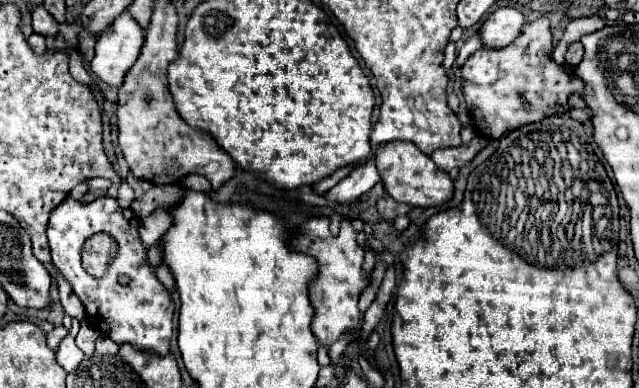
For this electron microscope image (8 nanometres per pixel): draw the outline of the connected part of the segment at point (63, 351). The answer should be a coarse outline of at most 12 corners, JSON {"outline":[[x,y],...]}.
{"outline":[[67,334],[57,350],[57,362],[73,372],[83,362],[75,338]]}

